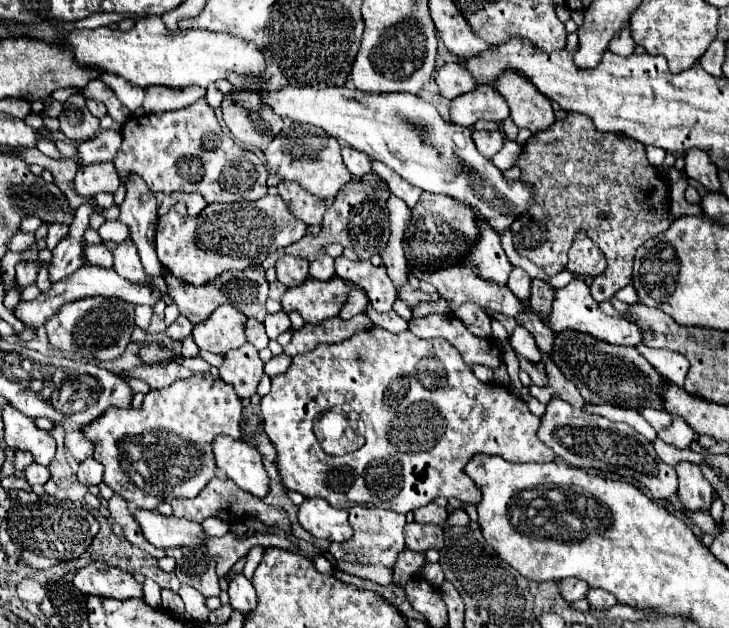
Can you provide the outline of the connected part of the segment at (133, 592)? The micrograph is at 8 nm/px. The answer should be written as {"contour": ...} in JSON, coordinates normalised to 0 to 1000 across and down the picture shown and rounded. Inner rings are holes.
{"contour":[[[126,893],[118,903],[110,903],[102,916],[102,935],[121,947],[176,954],[195,951],[195,932],[173,909],[162,903],[145,903],[145,896]]]}

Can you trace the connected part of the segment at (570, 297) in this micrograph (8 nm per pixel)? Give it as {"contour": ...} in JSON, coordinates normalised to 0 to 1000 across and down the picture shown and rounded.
{"contour":[[[785,444],[776,457],[763,460],[760,479],[757,479],[757,495],[749,505],[749,518],[760,530],[771,530],[776,524],[785,524],[785,527],[807,530],[807,533],[812,533],[823,543],[837,546],[837,549],[864,549],[864,553],[870,553],[881,543],[881,530],[870,514],[859,511],[856,505],[837,505],[823,492],[823,482],[809,470],[809,460],[798,444]]]}

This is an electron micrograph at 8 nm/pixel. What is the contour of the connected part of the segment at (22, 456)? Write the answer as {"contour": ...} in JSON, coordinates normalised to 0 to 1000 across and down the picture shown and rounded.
{"contour":[[[22,718],[22,725],[19,725],[19,744],[22,744],[22,750],[25,753],[30,753],[41,737],[47,737],[47,728],[38,721],[38,718]]]}

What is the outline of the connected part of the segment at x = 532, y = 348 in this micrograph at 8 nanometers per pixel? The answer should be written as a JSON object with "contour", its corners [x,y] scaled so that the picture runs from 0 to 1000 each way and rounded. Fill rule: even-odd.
{"contour":[[[708,521],[705,524],[702,553],[705,553],[705,559],[711,559],[722,572],[727,572],[730,578],[741,578],[743,575],[743,562],[738,559],[738,553],[733,546],[733,537],[719,521]]]}

